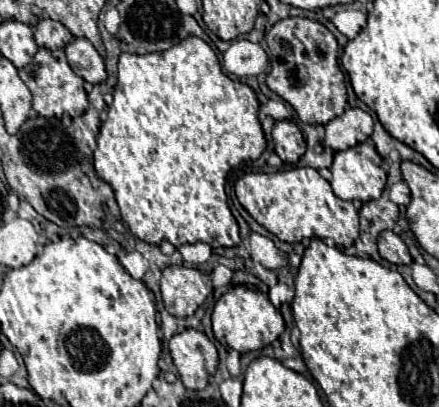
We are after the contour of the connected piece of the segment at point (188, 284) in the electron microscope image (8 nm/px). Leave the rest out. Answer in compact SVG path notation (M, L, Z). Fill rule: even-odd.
M169 265L161 275L165 309L175 317L189 317L209 295L207 279L199 269Z

